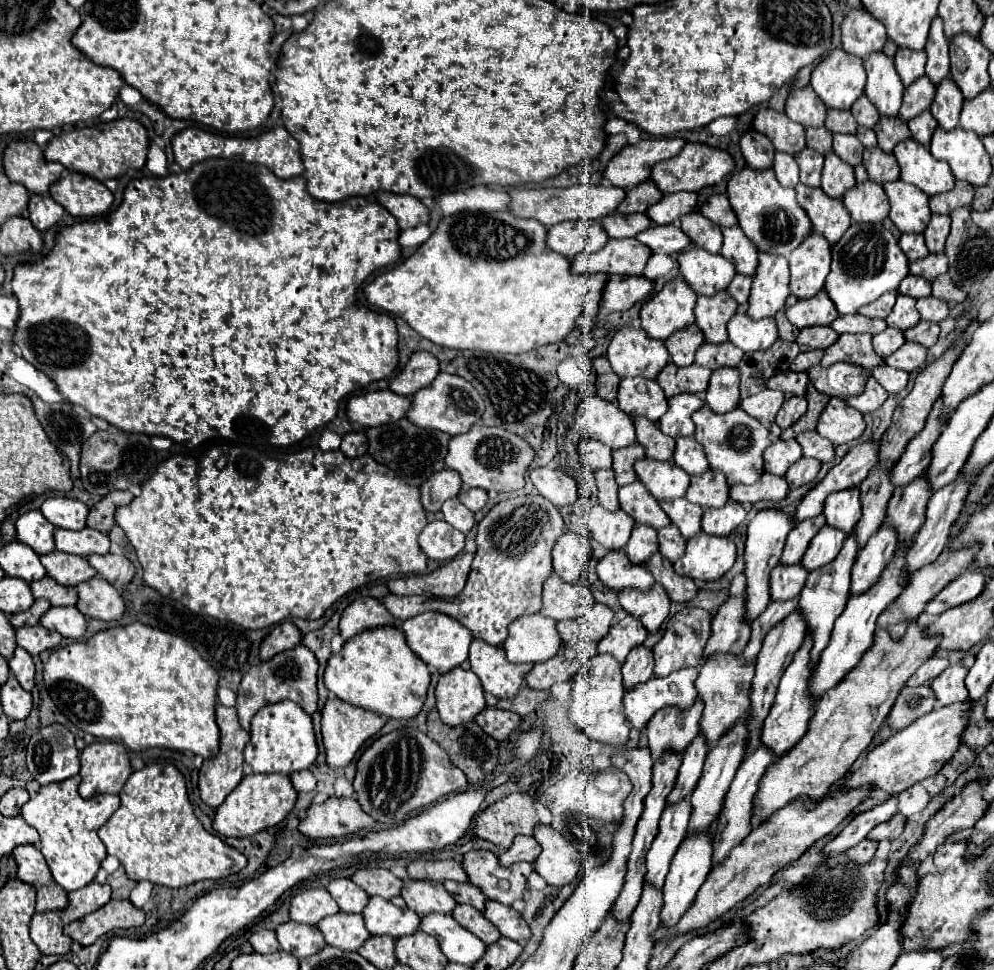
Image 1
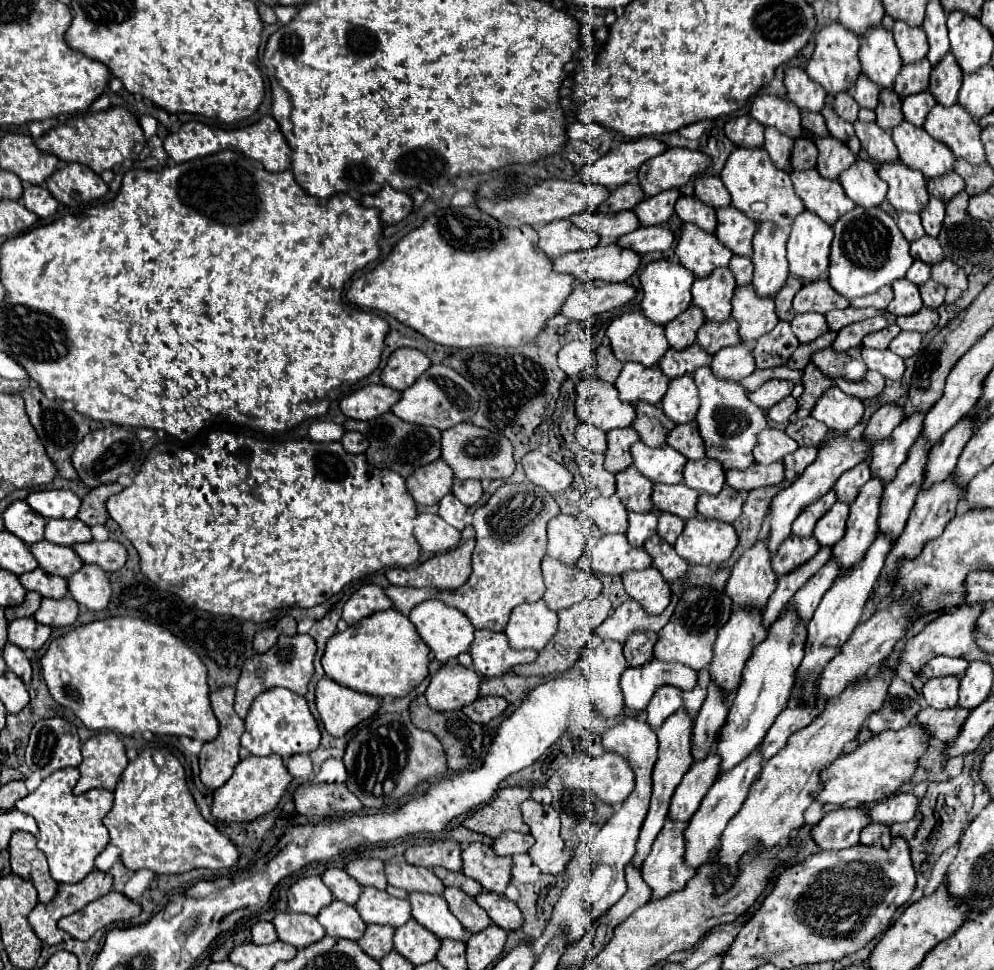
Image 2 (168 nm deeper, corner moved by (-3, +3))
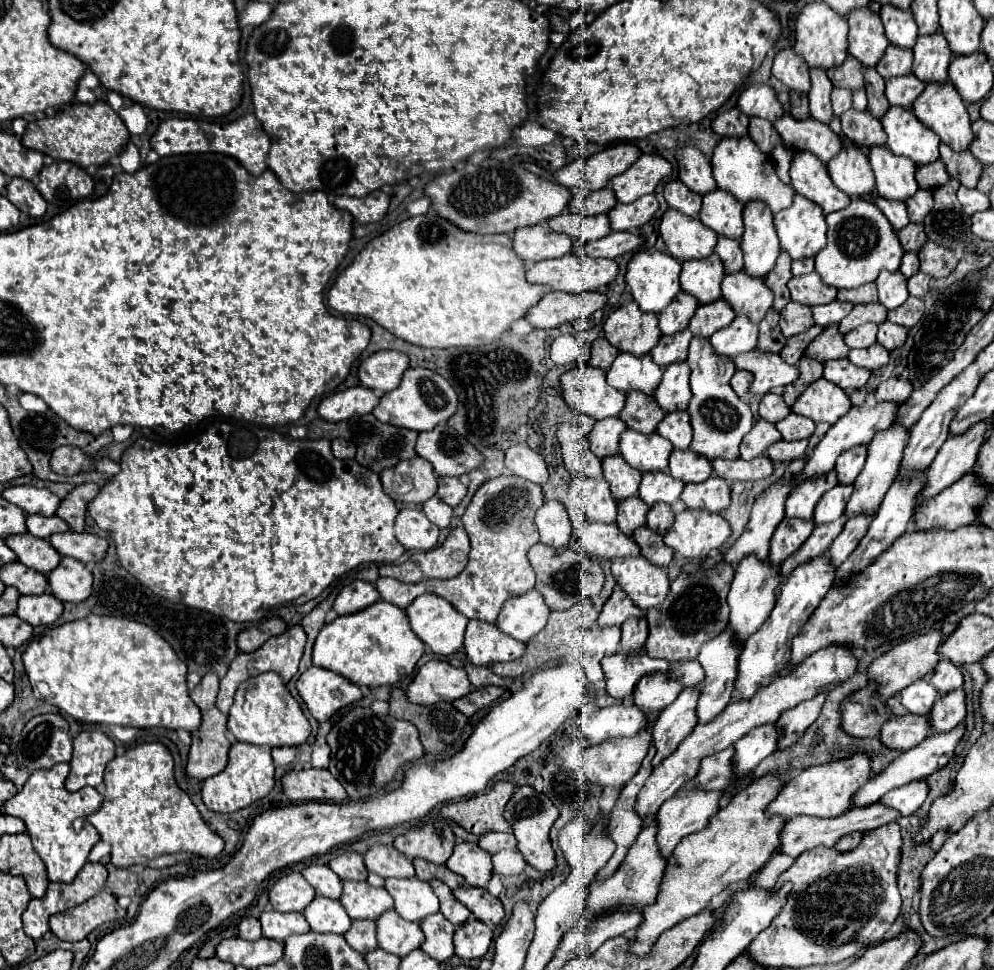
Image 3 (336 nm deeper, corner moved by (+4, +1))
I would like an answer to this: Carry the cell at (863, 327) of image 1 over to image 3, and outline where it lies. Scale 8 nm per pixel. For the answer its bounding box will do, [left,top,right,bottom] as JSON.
[813,300,853,326]

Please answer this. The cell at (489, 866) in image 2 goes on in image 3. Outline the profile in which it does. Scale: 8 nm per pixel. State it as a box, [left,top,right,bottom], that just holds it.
[447,842,493,888]

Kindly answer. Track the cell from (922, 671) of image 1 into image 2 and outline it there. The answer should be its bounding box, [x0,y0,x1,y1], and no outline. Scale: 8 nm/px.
[918,656,968,678]

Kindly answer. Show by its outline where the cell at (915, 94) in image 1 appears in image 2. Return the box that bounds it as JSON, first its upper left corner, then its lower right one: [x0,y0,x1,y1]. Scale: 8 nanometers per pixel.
[894,58,932,98]

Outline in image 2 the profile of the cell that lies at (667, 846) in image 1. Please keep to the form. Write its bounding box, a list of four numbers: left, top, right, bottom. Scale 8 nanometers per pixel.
[668,754,720,822]

